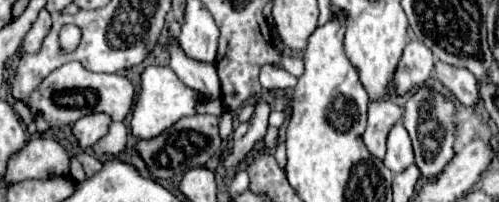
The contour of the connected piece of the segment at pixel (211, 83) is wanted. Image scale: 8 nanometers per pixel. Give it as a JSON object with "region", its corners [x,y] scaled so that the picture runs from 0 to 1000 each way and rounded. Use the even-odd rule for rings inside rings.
{"region":[[[343,218],[339,267],[343,267],[343,307],[339,307],[343,347],[355,366],[355,386],[363,406],[371,406],[379,436],[395,446],[395,465],[403,465],[403,485],[411,505],[435,495],[443,475],[431,317],[407,317],[407,307],[395,307],[395,297],[371,277],[371,257],[359,238],[359,218]]]}

